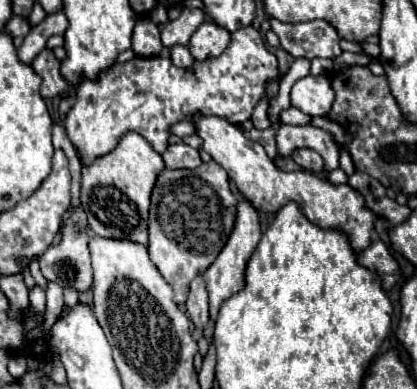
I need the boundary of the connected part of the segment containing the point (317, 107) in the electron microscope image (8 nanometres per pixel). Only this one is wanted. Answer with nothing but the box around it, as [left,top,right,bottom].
[290,75,334,117]

